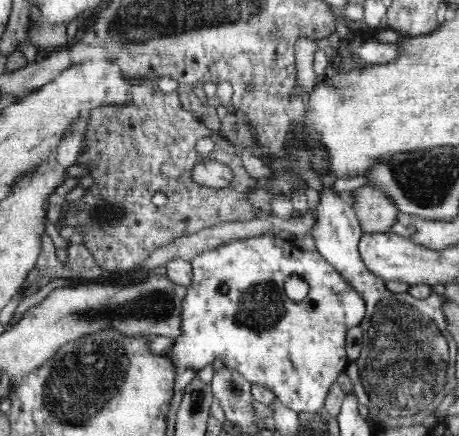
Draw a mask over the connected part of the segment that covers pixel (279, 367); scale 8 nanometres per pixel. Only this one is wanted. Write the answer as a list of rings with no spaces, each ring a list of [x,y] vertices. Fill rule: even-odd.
[[[265,232],[264,235],[248,236],[229,241],[214,249],[195,255],[190,262],[193,269],[192,281],[191,285],[187,287],[185,297],[181,300],[181,307],[183,309],[182,337],[175,339],[173,347],[165,352],[164,356],[168,356],[174,360],[176,368],[194,369],[196,372],[206,367],[208,363],[213,363],[214,359],[222,359],[224,365],[242,374],[250,383],[271,389],[278,401],[283,402],[286,407],[289,407],[292,411],[296,411],[300,416],[322,412],[330,387],[337,382],[336,379],[340,377],[340,373],[344,372],[350,363],[346,356],[346,333],[348,333],[348,329],[356,327],[356,324],[364,320],[365,317],[364,301],[361,301],[360,294],[356,293],[356,290],[352,289],[352,286],[348,285],[348,282],[340,277],[336,268],[330,265],[330,262],[326,261],[316,249],[312,251],[300,249],[293,239],[281,239],[274,232]],[[292,276],[301,277],[309,283],[308,295],[302,301],[298,301],[298,303],[292,301],[292,299],[288,299],[286,293],[284,293],[284,281]],[[224,283],[228,287],[228,291],[226,294],[220,294],[218,289]]]

